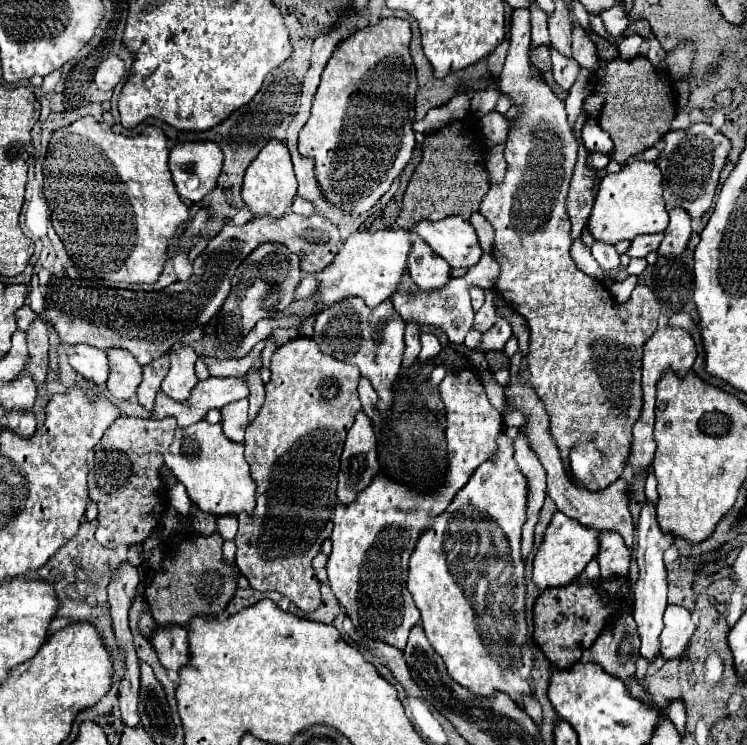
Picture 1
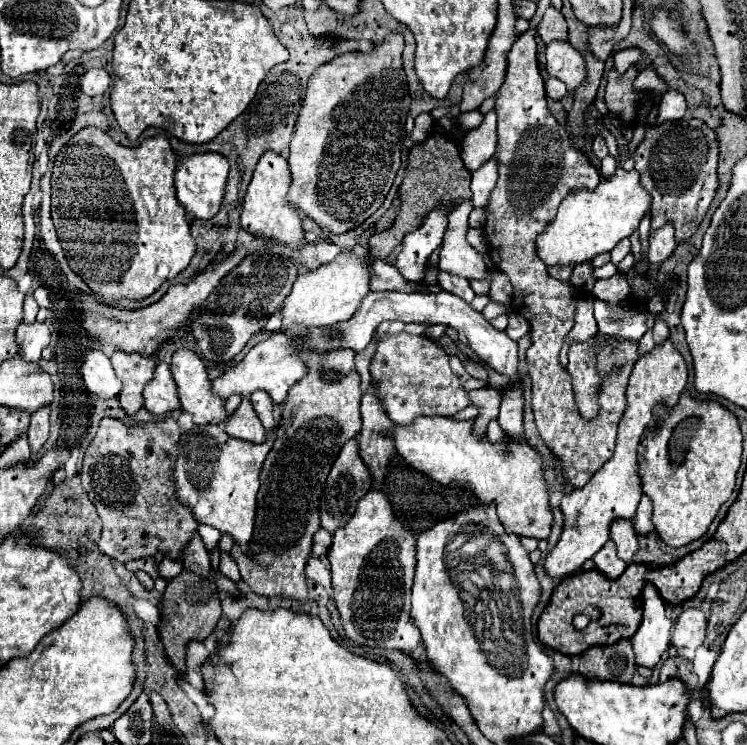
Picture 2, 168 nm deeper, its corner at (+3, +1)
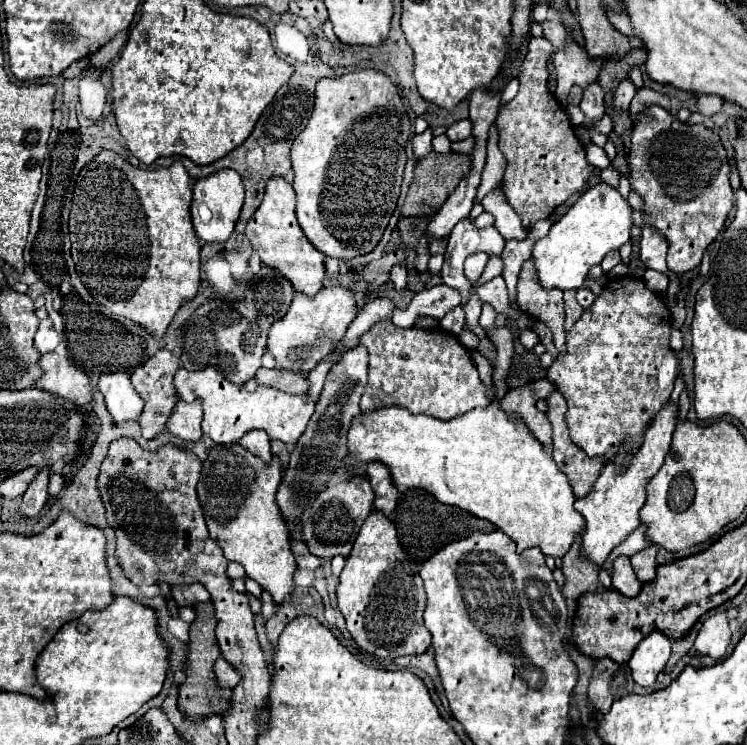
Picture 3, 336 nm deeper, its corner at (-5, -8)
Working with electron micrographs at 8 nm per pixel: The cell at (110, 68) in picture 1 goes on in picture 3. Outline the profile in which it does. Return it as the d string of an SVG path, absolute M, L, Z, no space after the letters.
M81 78L79 84L79 96L81 96L81 110L87 118L99 120L103 114L103 106L107 102L107 88L93 78Z

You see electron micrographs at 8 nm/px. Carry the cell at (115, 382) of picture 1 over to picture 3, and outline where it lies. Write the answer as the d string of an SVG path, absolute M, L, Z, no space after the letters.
M159 350L153 358L149 358L143 366L135 368L135 372L131 374L131 382L133 382L133 388L137 390L137 394L145 400L145 410L139 418L139 424L141 424L141 430L143 430L143 436L147 440L151 438L157 438L159 434L163 434L167 428L167 418L171 416L171 410L175 408L175 402L179 400L177 396L177 390L173 386L173 376L175 372L179 370L179 360L169 352L169 350Z

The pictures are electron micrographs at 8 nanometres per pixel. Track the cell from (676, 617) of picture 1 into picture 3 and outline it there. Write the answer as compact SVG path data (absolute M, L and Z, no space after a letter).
M717 612L713 616L709 616L695 640L695 650L701 656L709 656L713 660L723 658L727 646L731 642L731 624L725 612Z

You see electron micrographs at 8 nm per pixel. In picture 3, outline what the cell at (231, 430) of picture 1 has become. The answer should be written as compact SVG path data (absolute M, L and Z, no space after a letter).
M251 430L251 432L247 432L247 434L239 440L239 444L241 444L243 448L247 448L251 454L259 456L263 462L271 462L269 438L267 438L267 434L263 434L261 430Z

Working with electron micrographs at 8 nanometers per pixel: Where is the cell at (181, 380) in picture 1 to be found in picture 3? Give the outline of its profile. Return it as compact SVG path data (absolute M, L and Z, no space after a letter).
M209 366L207 370L189 372L181 368L175 374L175 388L183 402L201 400L203 408L203 434L217 444L235 444L251 430L265 430L271 440L281 440L289 450L295 448L311 414L315 412L315 400L307 394L295 396L269 386L257 386L255 392L247 392L245 386L237 386L223 378L219 370Z

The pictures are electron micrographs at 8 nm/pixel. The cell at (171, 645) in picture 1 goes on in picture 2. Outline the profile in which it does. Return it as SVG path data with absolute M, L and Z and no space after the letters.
M191 641L187 645L187 681L195 687L195 689L203 689L203 677L199 673L199 667L207 661L209 657L209 651L205 649L203 643L197 643L197 641Z

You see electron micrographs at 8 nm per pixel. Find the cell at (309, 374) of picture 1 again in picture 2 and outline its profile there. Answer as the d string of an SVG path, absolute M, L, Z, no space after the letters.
M337 349L325 355L299 351L299 357L307 361L307 375L289 389L287 399L279 405L279 427L275 427L275 441L259 477L261 487L249 553L243 553L237 545L231 547L241 579L257 595L283 595L301 605L309 599L305 565L311 557L313 535L321 529L319 497L341 447L361 429L359 403L363 391L359 389L353 355L353 349Z

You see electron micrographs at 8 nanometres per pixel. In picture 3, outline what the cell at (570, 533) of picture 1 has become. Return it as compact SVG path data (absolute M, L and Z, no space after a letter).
M667 404L655 416L655 420L645 428L645 440L641 448L635 452L635 456L629 460L625 474L617 474L623 462L623 458L617 456L615 462L603 466L591 492L585 498L575 500L575 508L587 520L587 530L583 534L583 550L581 550L585 558L603 564L611 554L611 550L639 526L639 510L645 504L645 486L651 480L651 476L655 476L655 472L659 472L659 468L663 466L665 454L671 444L671 434L675 430L675 422L677 422L677 408L673 404Z

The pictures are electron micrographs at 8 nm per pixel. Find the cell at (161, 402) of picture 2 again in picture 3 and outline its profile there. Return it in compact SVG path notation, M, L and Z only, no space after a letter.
M179 400L175 406L175 412L171 414L171 418L167 422L167 430L185 442L199 442L203 438L201 414L203 414L203 410L201 410L199 402L187 404L187 402Z

